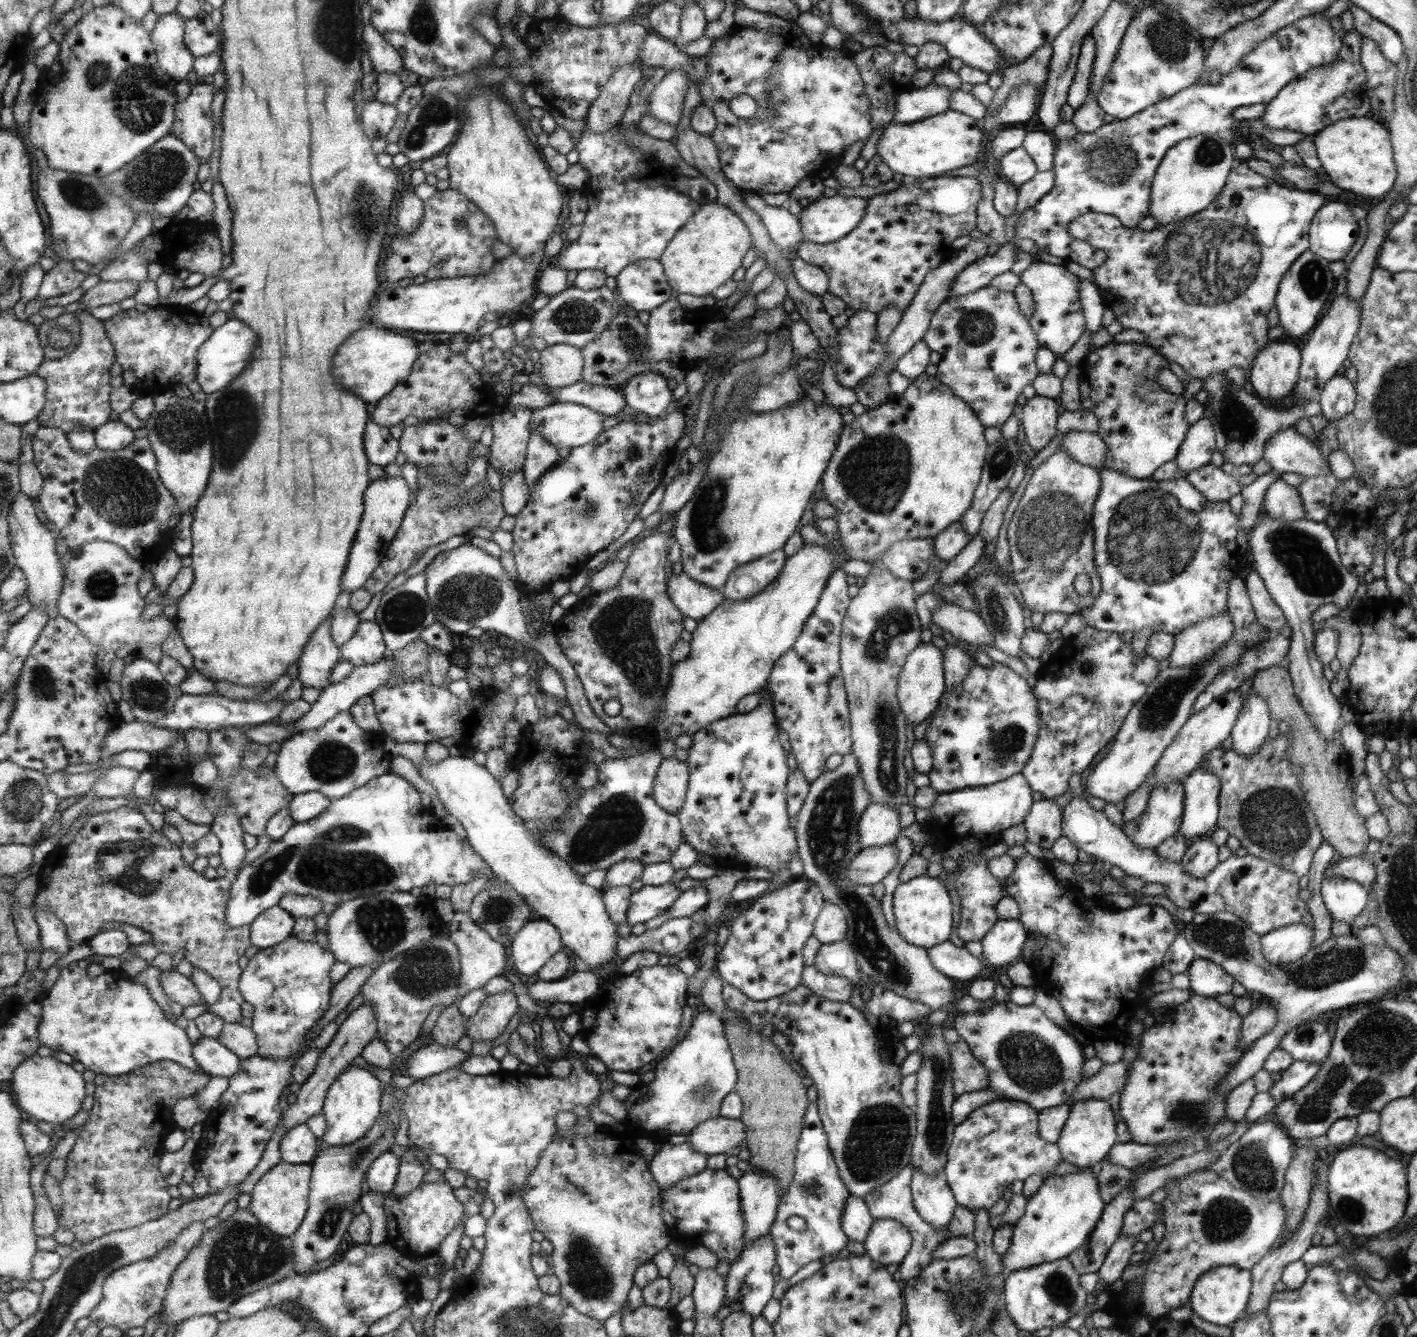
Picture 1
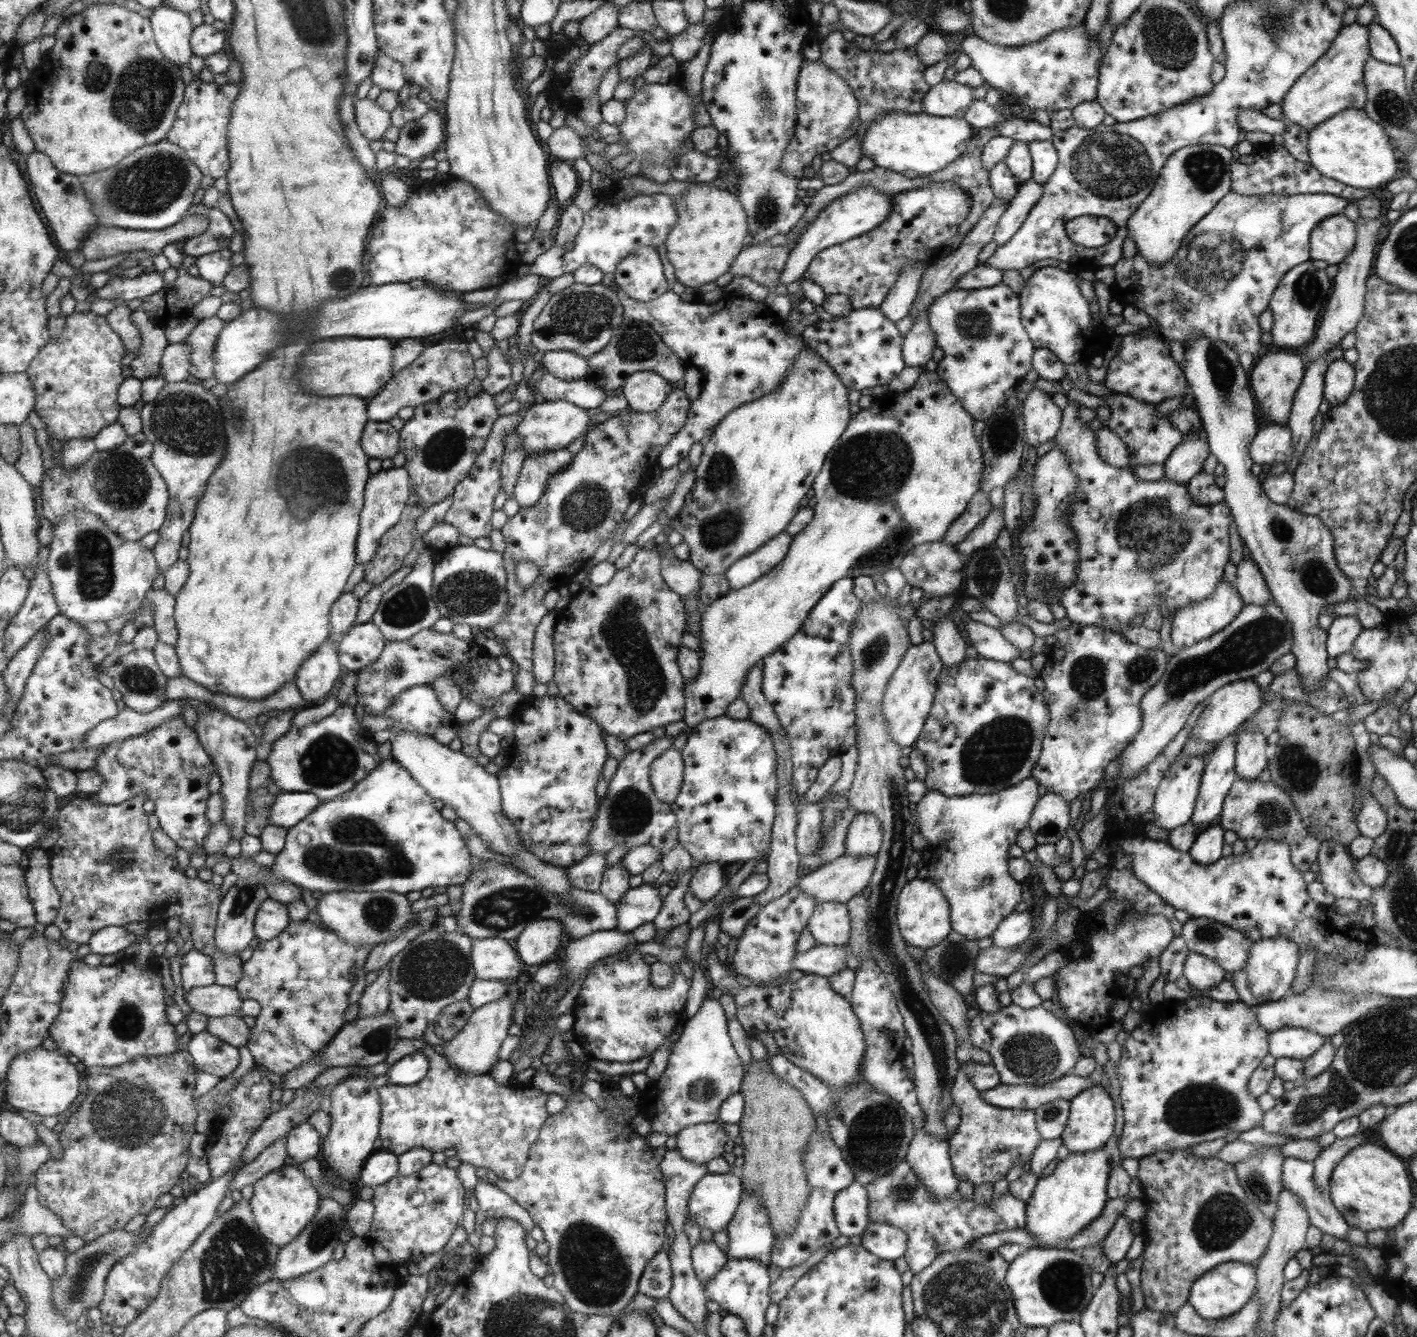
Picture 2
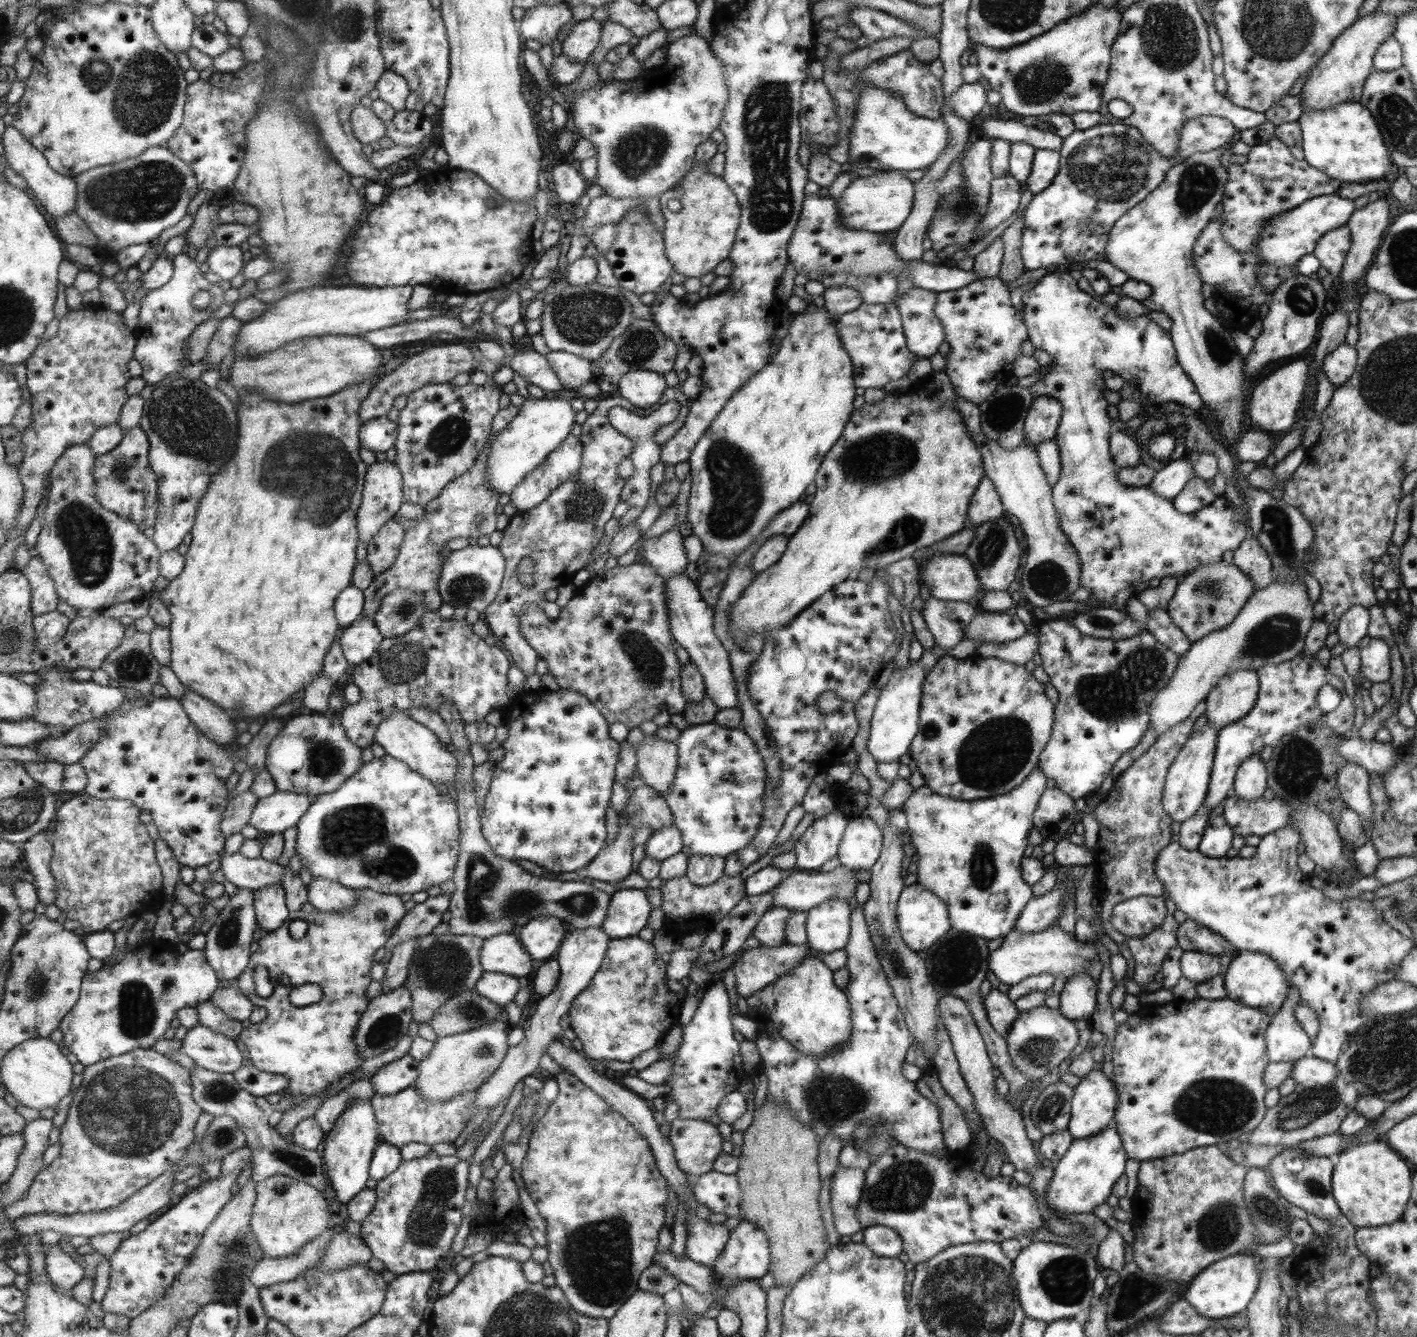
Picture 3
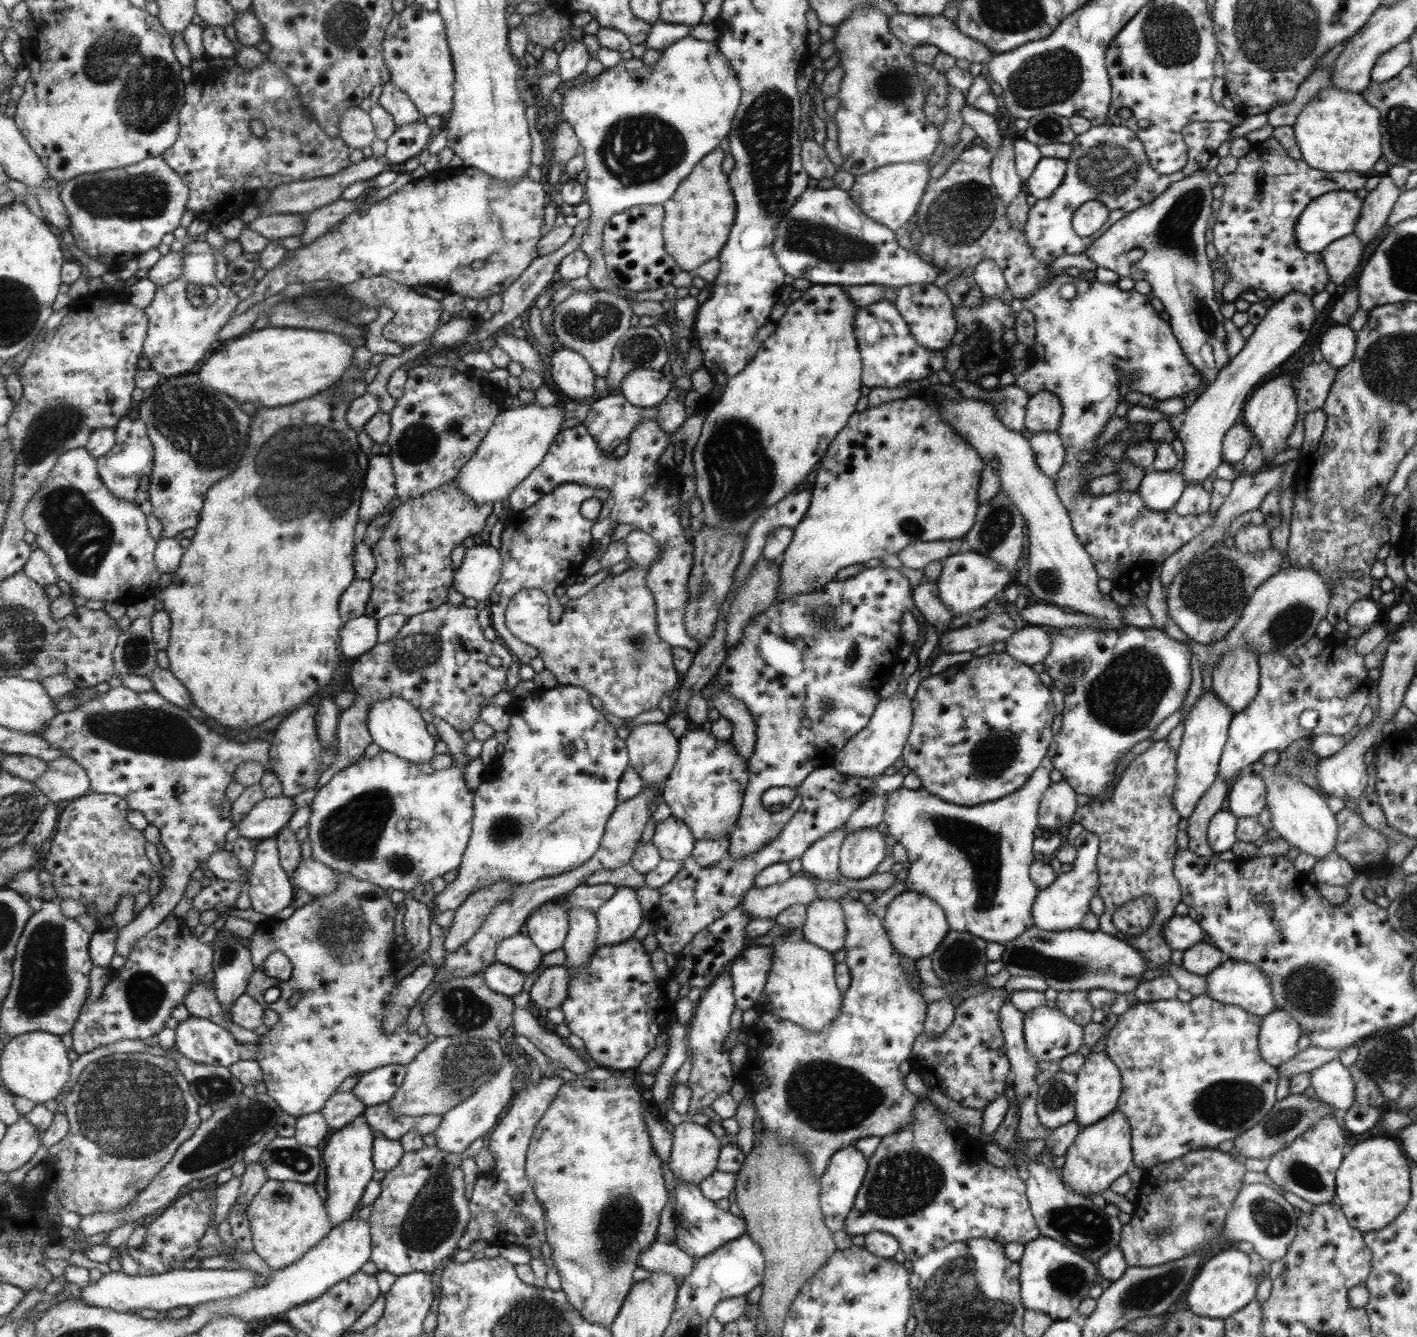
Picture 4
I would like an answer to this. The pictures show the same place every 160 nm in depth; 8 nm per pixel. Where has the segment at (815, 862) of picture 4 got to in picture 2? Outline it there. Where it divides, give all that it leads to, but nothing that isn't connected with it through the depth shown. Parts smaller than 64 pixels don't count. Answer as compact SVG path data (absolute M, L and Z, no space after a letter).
M803 795L797 796L796 825L796 851L798 854L816 854L822 842L821 822L822 811L817 803L807 802Z

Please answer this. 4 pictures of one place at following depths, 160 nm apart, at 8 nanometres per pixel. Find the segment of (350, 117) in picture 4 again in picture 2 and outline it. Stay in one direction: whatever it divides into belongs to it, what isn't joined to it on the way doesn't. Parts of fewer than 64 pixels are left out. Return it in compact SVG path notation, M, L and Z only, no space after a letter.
M356 99L355 107L363 134L371 140L383 140L385 133L394 124L392 113L383 110L375 99Z

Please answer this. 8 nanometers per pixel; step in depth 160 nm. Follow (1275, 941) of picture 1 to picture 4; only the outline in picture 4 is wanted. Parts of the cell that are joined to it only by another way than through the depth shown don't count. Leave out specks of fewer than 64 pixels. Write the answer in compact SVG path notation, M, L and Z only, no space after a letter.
M1224 959L1218 969L1205 976L1205 983L1205 996L1209 996L1215 1002L1241 1007L1242 1010L1249 1011L1250 1014L1258 1015L1261 1018L1277 1008L1274 994L1271 991L1270 979L1257 966L1251 966L1249 962Z

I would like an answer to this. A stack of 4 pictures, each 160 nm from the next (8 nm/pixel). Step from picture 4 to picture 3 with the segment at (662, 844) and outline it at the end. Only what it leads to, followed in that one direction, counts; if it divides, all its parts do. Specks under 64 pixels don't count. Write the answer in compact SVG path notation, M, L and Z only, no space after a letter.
M677 825L666 826L651 834L645 843L645 856L660 861L667 860L671 856L683 850L683 837Z

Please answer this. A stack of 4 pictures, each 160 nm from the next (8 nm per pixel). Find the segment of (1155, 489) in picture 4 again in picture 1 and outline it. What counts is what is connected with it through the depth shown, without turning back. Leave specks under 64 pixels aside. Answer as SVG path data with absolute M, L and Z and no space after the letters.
M1205 415L1187 429L1186 438L1174 459L1181 472L1187 474L1210 463L1215 451L1214 425L1209 415Z

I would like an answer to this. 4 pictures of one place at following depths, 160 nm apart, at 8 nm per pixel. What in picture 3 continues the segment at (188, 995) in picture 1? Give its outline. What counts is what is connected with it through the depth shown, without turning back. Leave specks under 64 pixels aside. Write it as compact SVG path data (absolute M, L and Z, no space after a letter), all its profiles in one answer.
M231 983L228 987L220 987L215 992L215 996L211 996L211 1003L217 1005L231 1019L241 1022L250 1019L256 1008L253 1002L240 990L238 983Z

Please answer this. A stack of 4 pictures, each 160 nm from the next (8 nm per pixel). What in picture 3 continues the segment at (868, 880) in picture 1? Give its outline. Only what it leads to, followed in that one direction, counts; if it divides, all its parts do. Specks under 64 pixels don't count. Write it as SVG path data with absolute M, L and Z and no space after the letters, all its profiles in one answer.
M843 865L835 867L829 872L817 870L815 872L791 873L787 878L774 886L769 892L772 894L772 906L782 906L786 909L795 911L808 911L814 909L815 906L821 905L823 901L831 899L841 899L847 901L855 892L857 886L857 879L855 879L856 871L845 868Z

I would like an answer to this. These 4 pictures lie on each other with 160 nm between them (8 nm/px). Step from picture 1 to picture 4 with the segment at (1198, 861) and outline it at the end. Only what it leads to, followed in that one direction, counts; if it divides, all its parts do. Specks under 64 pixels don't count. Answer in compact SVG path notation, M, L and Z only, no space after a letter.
M1223 808L1216 812L1208 822L1206 841L1215 855L1225 852L1236 842L1235 816Z

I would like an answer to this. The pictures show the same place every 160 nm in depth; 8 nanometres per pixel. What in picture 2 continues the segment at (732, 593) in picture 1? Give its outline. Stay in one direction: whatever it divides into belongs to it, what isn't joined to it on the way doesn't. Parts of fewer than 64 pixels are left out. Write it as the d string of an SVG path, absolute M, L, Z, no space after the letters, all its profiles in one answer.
M784 532L778 537L771 538L753 553L739 557L739 560L735 561L724 574L729 589L742 588L767 574L769 570L783 560L791 541L792 537Z

